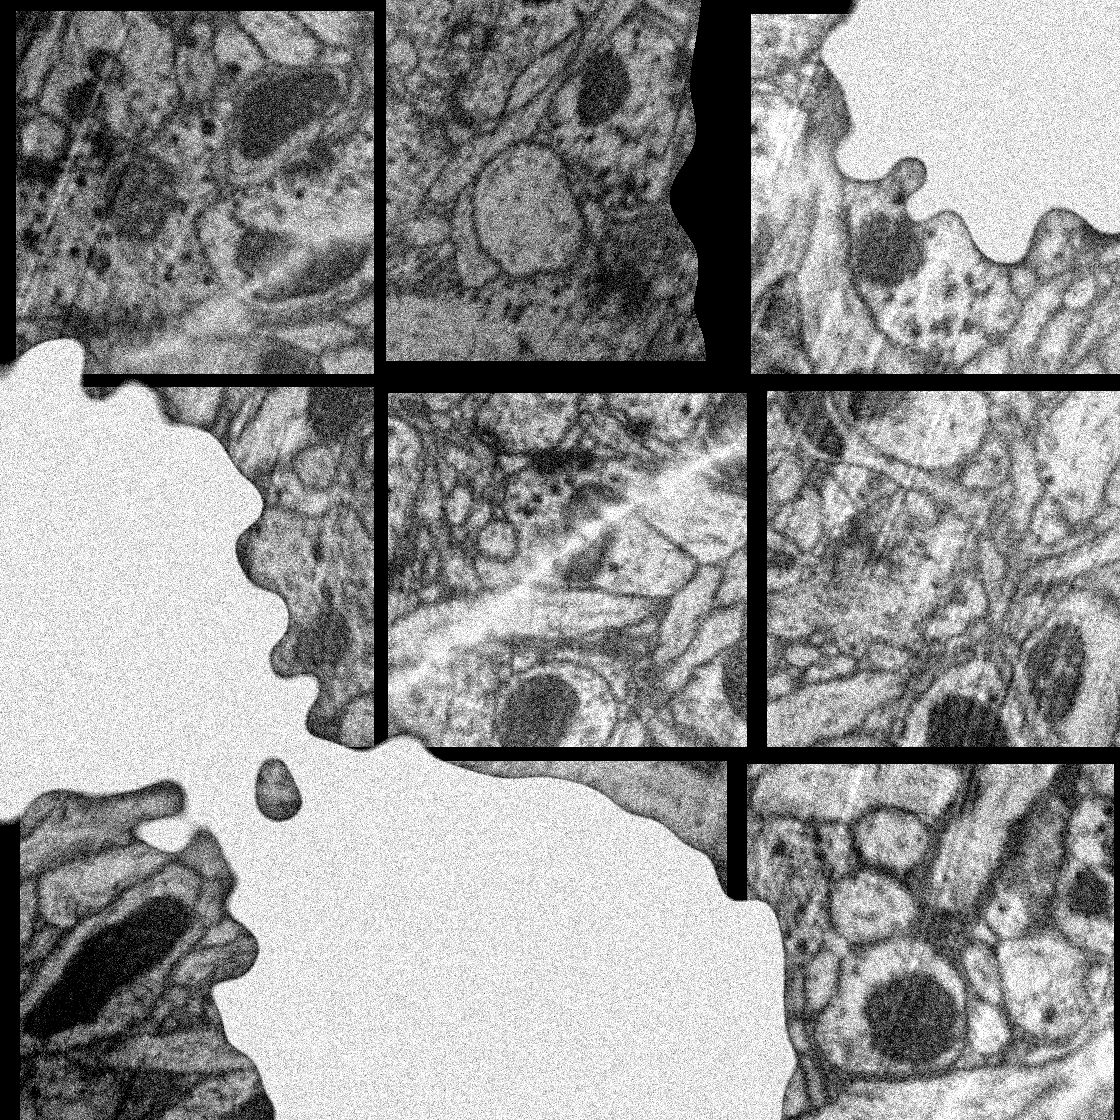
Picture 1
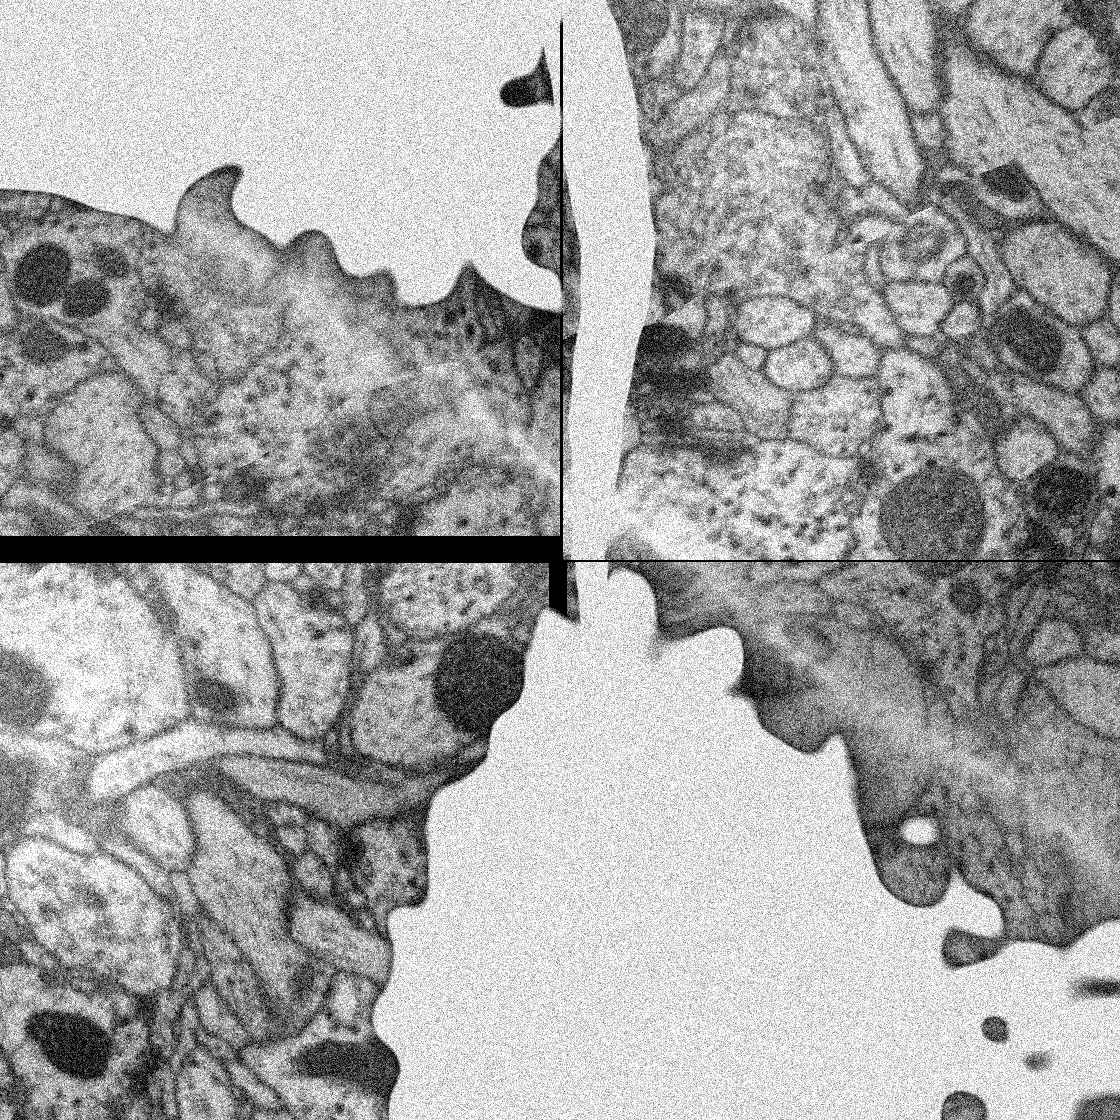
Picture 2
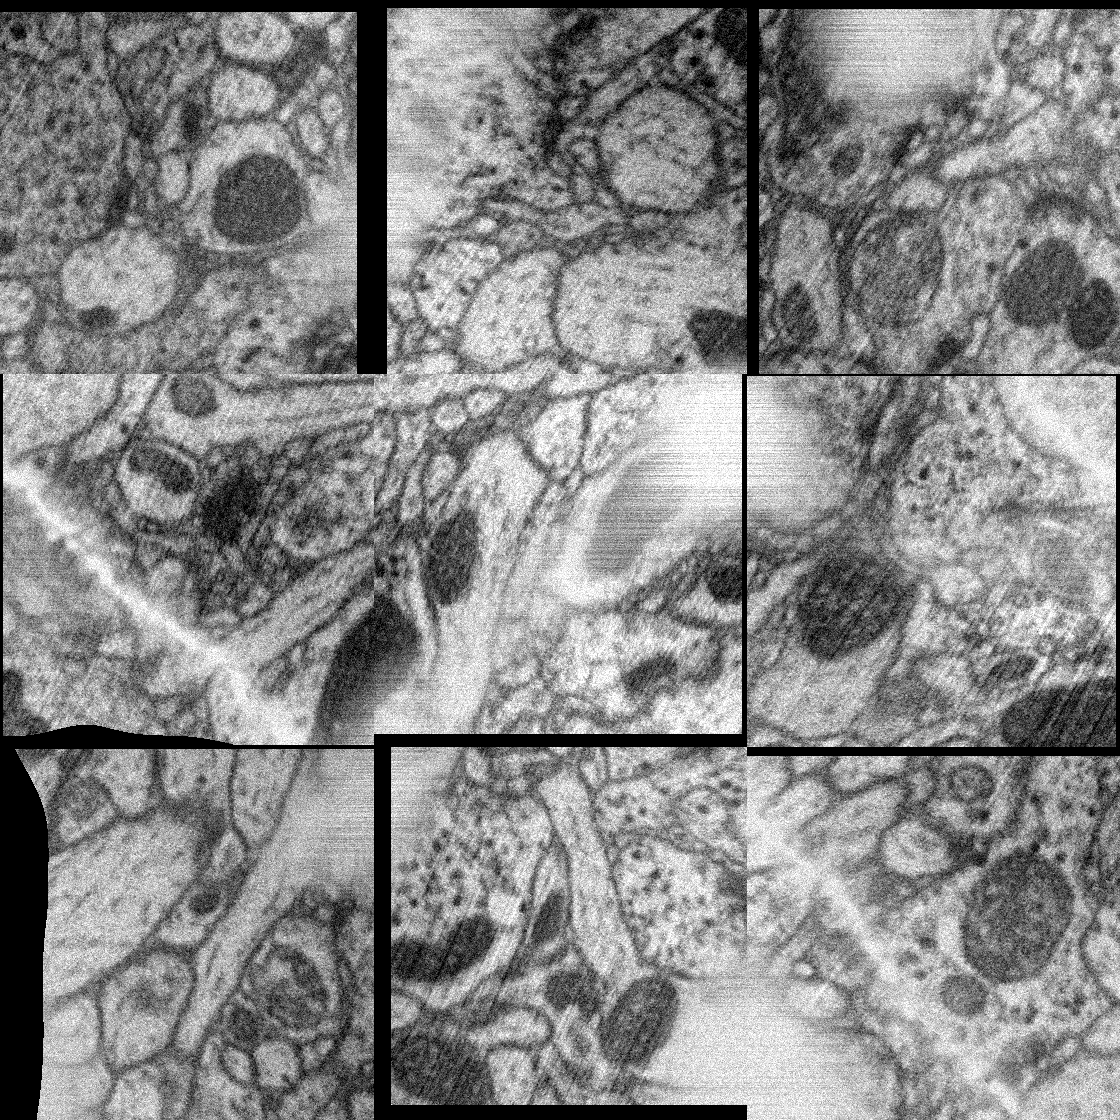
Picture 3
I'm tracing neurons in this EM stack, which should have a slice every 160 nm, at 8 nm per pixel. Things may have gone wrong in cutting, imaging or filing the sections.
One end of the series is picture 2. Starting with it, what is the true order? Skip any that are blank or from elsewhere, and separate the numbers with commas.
2, 3, 1

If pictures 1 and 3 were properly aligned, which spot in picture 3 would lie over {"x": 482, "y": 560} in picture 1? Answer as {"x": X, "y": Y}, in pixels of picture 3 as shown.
{"x": 1017, "y": 98}

